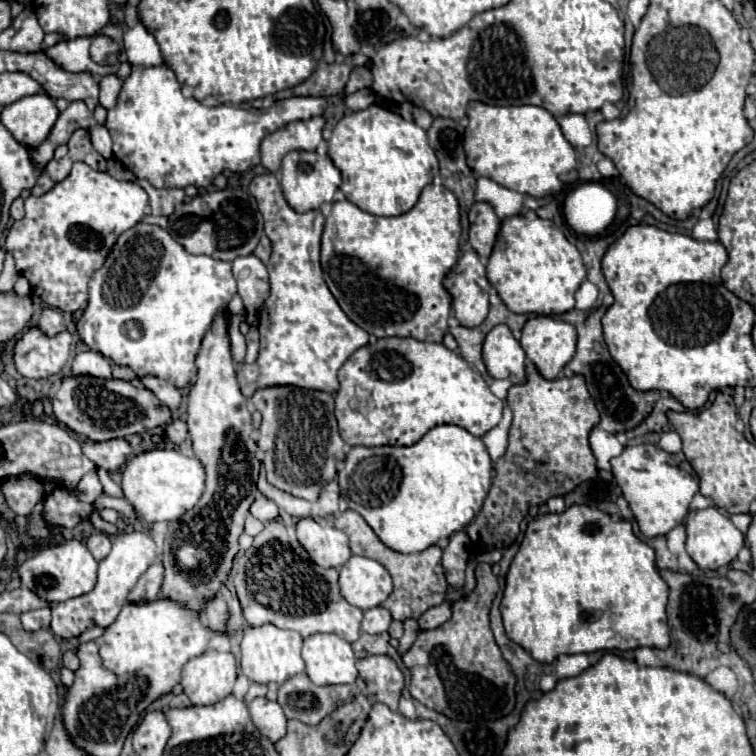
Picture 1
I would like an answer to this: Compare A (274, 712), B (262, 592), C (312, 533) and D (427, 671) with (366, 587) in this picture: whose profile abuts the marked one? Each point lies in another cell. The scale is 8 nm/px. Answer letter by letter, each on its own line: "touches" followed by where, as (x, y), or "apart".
A: apart
B: touches (343, 596)
C: touches (345, 563)
D: apart

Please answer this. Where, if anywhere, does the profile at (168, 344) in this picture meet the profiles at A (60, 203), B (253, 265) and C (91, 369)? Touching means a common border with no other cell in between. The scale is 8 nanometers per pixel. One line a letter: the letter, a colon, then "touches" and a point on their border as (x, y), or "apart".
A: touches (104, 261)
B: touches (234, 278)
C: touches (102, 354)

